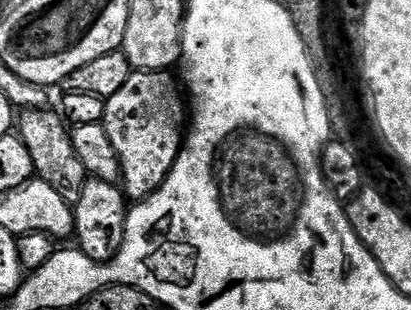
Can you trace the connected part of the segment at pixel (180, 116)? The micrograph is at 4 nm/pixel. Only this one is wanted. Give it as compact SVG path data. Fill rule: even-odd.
M134 71L127 83L106 100L101 125L120 157L125 194L134 201L144 200L162 188L184 146L188 103L179 80L172 76L170 71Z

